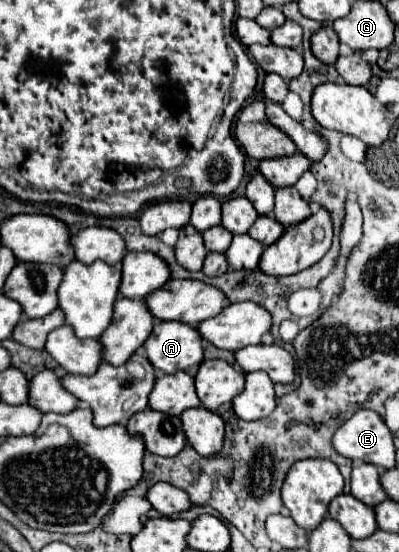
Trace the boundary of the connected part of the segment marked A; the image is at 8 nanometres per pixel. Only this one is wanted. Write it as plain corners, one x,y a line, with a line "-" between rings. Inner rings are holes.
157,321
143,351
161,373
187,371
203,361
199,331
181,321

